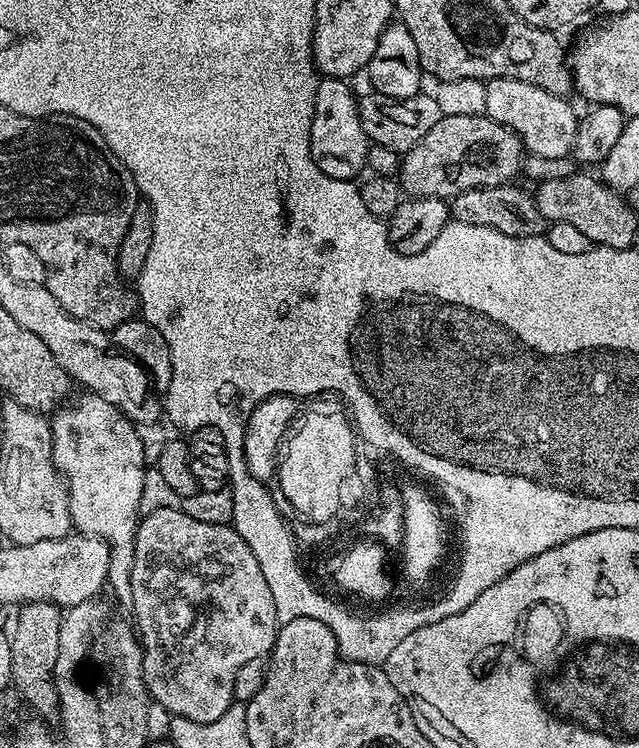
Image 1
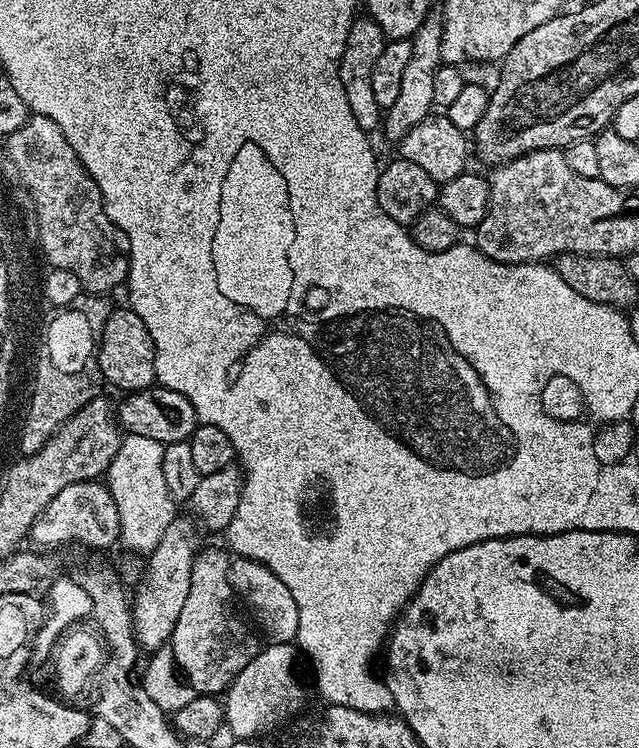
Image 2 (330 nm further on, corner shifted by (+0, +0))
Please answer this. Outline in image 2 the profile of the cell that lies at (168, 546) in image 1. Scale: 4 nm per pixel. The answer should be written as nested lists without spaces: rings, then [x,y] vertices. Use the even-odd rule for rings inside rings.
[[[221,548],[197,551],[190,574],[190,594],[186,594],[186,606],[182,606],[182,614],[178,614],[170,641],[176,666],[196,694],[223,693],[262,647],[262,641],[236,613],[238,597],[230,584],[232,560]]]

